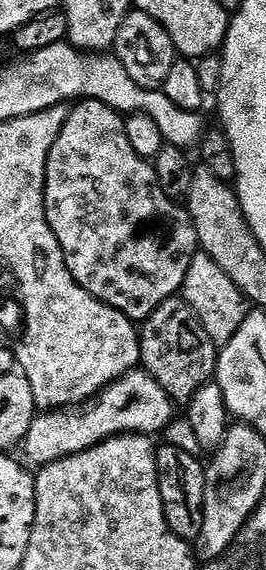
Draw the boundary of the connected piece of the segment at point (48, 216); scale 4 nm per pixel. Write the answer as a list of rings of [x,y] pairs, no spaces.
[[[81,100],[69,113],[55,144],[49,153],[47,168],[45,169],[45,219],[55,232],[55,240],[59,240],[59,248],[65,257],[67,268],[71,276],[87,291],[92,298],[97,298],[100,302],[106,302],[111,308],[123,312],[128,318],[133,319],[134,323],[144,323],[145,319],[150,318],[167,299],[174,297],[184,287],[187,268],[191,268],[191,260],[199,252],[197,245],[197,233],[195,224],[191,220],[188,209],[184,205],[178,204],[174,199],[169,198],[164,192],[157,179],[156,169],[146,159],[141,158],[135,148],[131,148],[131,140],[127,140],[125,131],[125,118],[118,114],[107,104],[94,102],[92,100]]]

